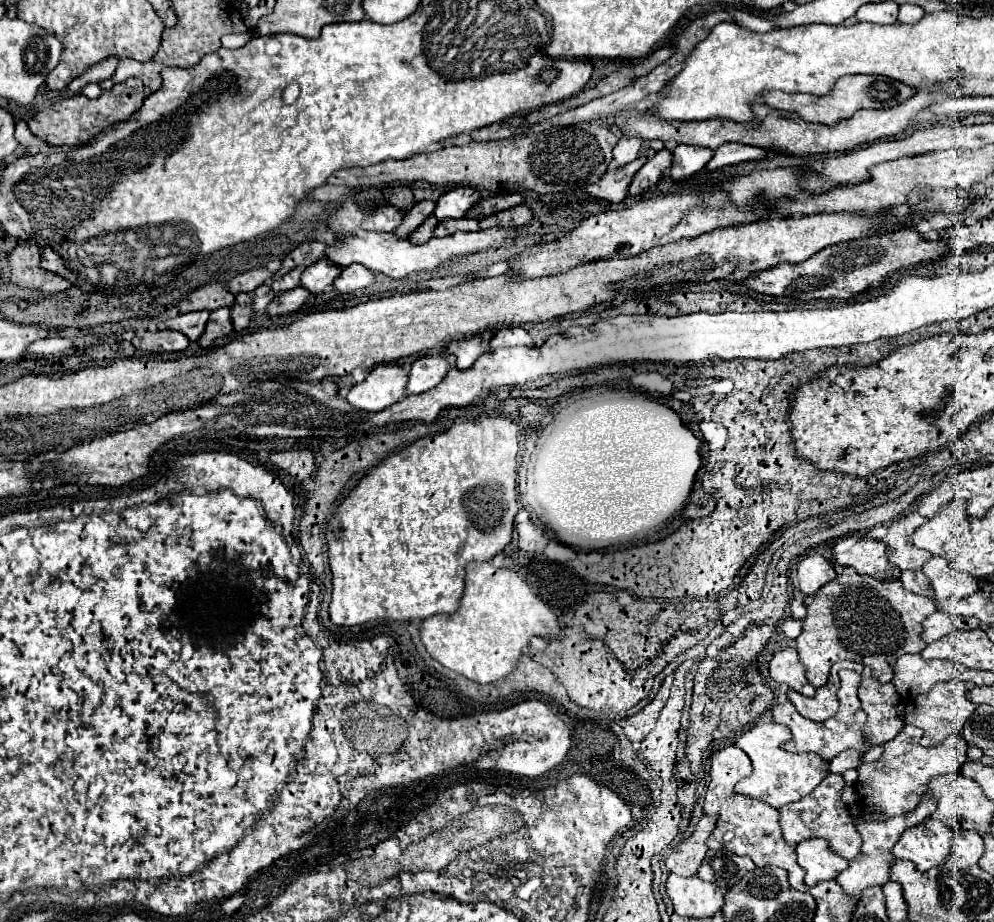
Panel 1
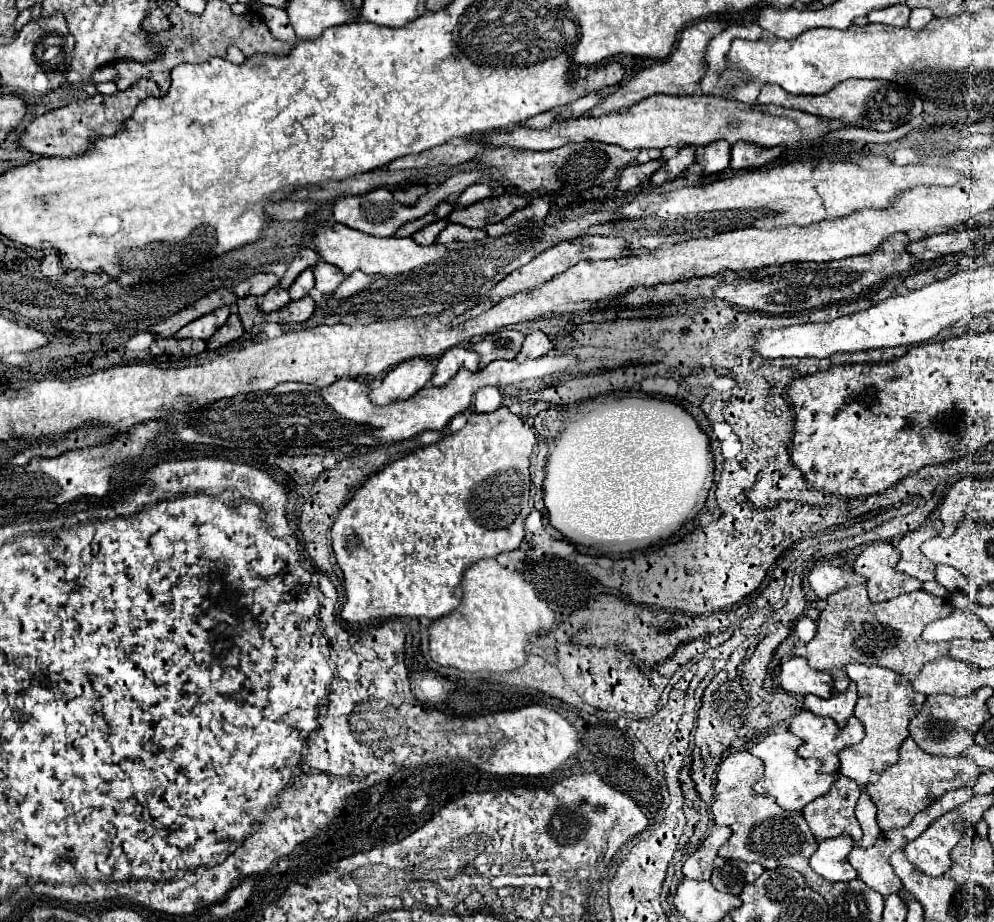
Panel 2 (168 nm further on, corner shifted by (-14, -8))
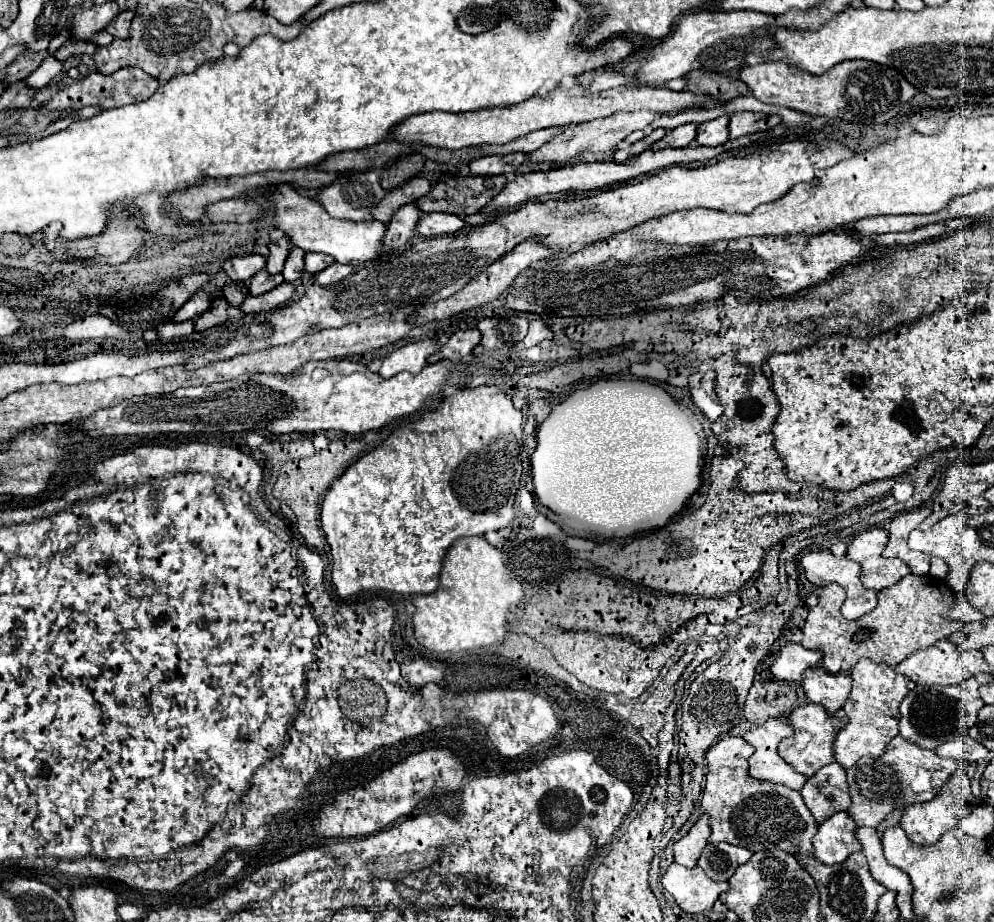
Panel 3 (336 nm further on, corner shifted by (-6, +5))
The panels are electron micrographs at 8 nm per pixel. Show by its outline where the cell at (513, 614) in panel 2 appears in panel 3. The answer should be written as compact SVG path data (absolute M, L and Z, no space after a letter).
M465 537L451 545L443 559L441 585L431 595L413 597L415 639L429 651L457 653L501 645L507 633L507 615L525 597L521 583L503 563L503 555L485 537Z

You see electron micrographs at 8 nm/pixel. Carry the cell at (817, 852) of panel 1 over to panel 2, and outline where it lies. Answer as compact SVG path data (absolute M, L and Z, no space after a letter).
M837 836L819 842L817 852L811 856L811 868L831 882L855 880L855 868L847 862L847 854L853 850L855 842L849 836Z

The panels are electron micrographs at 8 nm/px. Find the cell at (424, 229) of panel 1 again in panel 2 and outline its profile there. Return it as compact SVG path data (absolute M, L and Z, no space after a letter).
M437 220L437 222L433 222L433 224L429 224L429 226L421 228L421 230L417 230L411 238L413 238L419 246L431 246L431 244L435 244L435 238L439 236L439 232L441 232L445 226L447 226L445 220Z

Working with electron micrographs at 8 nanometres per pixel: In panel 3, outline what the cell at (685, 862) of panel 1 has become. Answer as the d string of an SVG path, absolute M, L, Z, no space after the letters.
M703 813L699 817L699 821L689 829L689 833L675 843L675 847L673 847L675 863L685 865L685 867L695 867L701 857L703 847L707 845L709 835L711 835L709 817L707 817L707 813Z

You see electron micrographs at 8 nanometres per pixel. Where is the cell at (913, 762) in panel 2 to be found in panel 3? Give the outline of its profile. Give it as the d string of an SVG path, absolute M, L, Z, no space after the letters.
M897 735L885 747L883 757L861 759L847 771L849 795L853 801L849 813L859 827L877 827L877 823L883 821L897 807L931 801L941 791L949 775L953 775L957 769L957 759L943 759L935 751L917 747L915 743Z

